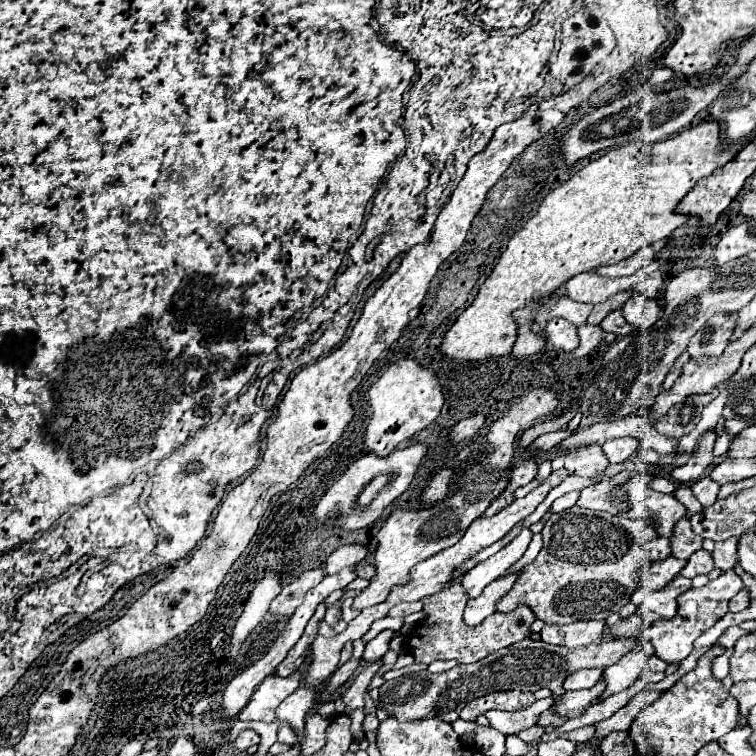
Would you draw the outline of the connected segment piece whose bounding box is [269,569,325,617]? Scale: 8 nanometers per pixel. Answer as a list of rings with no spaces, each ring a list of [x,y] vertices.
[[[313,569],[313,571],[305,571],[301,577],[297,577],[293,583],[289,583],[287,587],[283,587],[283,591],[271,601],[269,611],[277,617],[291,617],[293,611],[303,603],[303,595],[315,587],[321,579],[325,577],[325,573],[321,569]]]

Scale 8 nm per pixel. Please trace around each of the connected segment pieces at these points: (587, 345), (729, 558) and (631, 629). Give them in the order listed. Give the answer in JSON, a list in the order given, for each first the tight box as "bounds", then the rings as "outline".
[{"bounds":[571,325,603,359],"outline":[[[583,325],[579,327],[579,347],[571,353],[573,359],[579,359],[579,357],[585,357],[589,355],[597,345],[599,341],[603,339],[603,331],[599,325]]]},{"bounds":[711,539,737,571],"outline":[[[725,539],[725,541],[715,543],[715,549],[711,553],[713,561],[715,561],[715,567],[719,567],[721,571],[733,569],[737,565],[735,547],[737,547],[737,539]]]},{"bounds":[612,613,643,639],"outline":[[[633,613],[631,617],[621,619],[612,628],[612,634],[615,634],[616,639],[618,639],[618,636],[635,636],[635,633],[641,633],[643,626],[643,617],[639,617],[639,613]]]}]

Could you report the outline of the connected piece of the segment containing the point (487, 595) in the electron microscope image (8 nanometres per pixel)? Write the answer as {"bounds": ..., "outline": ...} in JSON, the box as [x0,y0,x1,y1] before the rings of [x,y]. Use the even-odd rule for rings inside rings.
{"bounds":[463,571,521,625],"outline":[[[515,571],[515,573],[509,573],[509,575],[503,575],[503,577],[497,577],[495,581],[491,581],[483,593],[475,599],[469,599],[467,605],[465,605],[465,613],[463,613],[463,619],[467,625],[479,625],[485,617],[489,617],[491,613],[495,613],[495,605],[499,603],[499,599],[503,595],[507,595],[507,591],[513,587],[515,579],[521,575],[521,571]]]}

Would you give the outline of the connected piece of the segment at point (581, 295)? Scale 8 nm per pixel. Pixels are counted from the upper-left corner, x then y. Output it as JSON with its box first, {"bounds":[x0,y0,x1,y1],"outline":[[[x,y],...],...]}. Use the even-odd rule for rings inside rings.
{"bounds":[565,271,641,305],"outline":[[[587,271],[571,277],[565,283],[565,287],[567,287],[567,295],[573,301],[595,305],[595,303],[607,301],[609,297],[621,291],[631,289],[639,281],[641,281],[641,273],[635,273],[631,277],[601,277],[595,271]]]}

